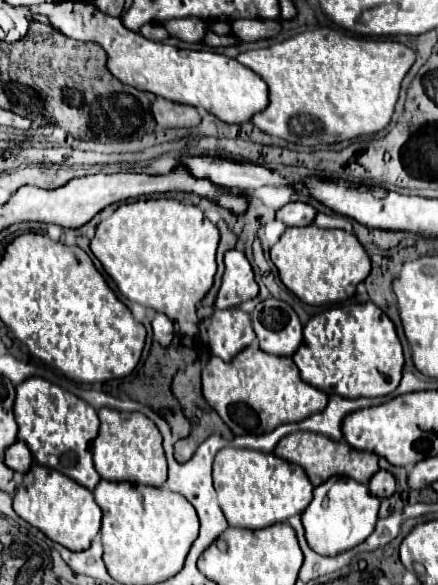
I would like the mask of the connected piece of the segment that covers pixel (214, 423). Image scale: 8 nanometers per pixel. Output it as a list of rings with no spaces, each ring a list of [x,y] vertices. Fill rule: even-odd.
[[[202,353],[196,363],[188,365],[184,371],[178,371],[178,373],[174,375],[174,381],[172,381],[172,393],[174,393],[174,397],[178,399],[178,403],[182,405],[184,415],[186,415],[188,421],[192,423],[192,433],[176,447],[176,459],[178,459],[180,463],[188,461],[188,459],[192,457],[192,453],[198,449],[198,445],[200,445],[204,439],[208,439],[212,433],[220,433],[222,437],[228,437],[228,439],[234,437],[234,433],[232,433],[232,431],[228,429],[228,425],[220,419],[220,415],[204,401],[202,387],[200,387],[200,371],[202,371],[202,365],[204,365],[206,357],[208,357],[208,353]]]

